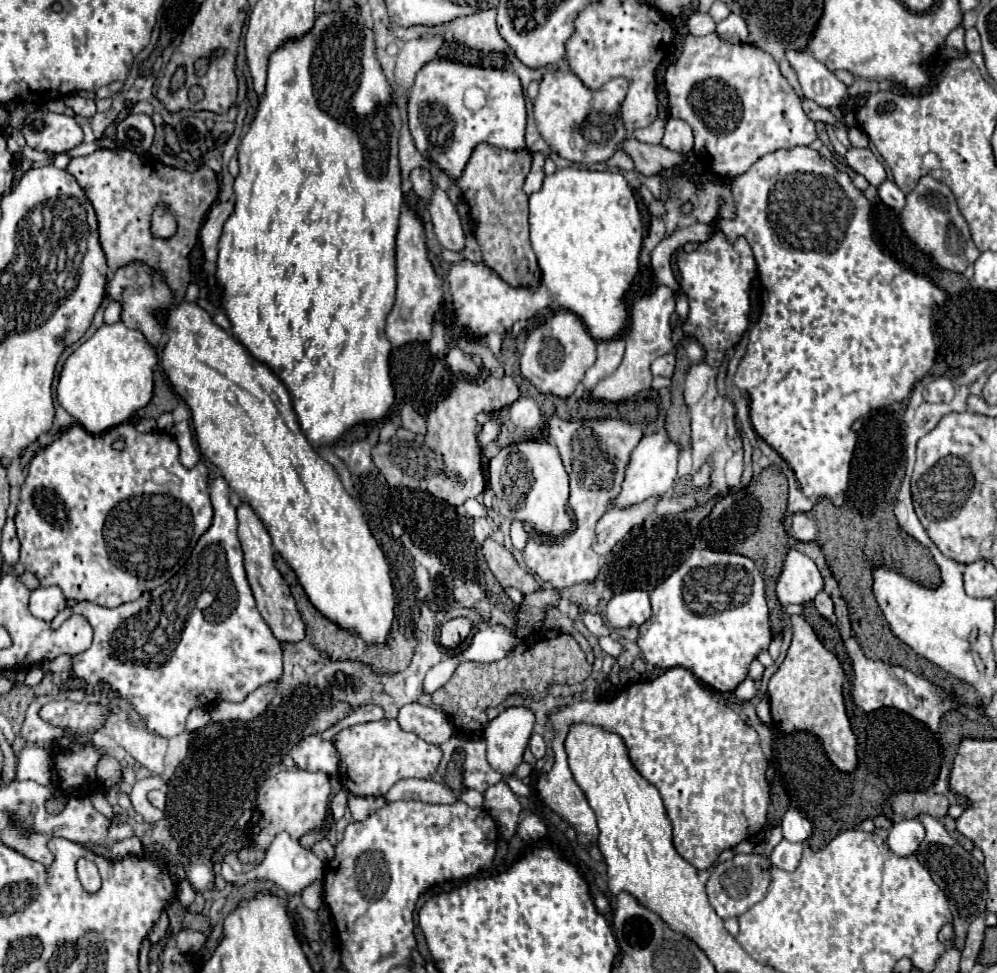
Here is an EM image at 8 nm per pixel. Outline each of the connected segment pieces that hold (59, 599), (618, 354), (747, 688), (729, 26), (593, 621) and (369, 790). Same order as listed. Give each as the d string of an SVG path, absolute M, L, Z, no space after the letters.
M58 586L36 588L30 596L30 612L40 620L50 622L64 608L66 608L66 598Z
M622 336L612 340L598 340L598 358L584 376L586 390L592 390L604 376L610 376L618 368L624 356L624 348L626 348L626 342Z
M746 678L734 692L736 692L738 700L752 700L752 698L756 698L756 696L764 698L764 694L758 692L758 688L756 688L756 684L754 684L752 678Z
M730 14L726 20L716 24L716 34L726 42L744 44L748 42L748 22L738 14Z
M584 614L582 616L584 620L584 626L594 634L594 636L610 636L610 628L606 626L606 622L602 620L600 614Z
M376 720L340 730L332 744L340 756L340 780L356 796L384 796L402 778L430 778L442 758L436 744L404 732L396 720Z

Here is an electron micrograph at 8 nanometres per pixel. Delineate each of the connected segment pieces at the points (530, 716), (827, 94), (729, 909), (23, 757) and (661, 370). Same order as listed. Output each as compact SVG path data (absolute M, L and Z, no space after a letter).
M512 706L500 712L484 728L488 742L488 762L494 770L510 776L522 762L524 748L534 726L534 712L526 706Z
M786 50L788 62L798 72L804 96L826 108L838 108L846 98L847 87L824 64L808 54Z
M736 854L732 860L716 864L706 882L706 894L716 914L722 920L738 918L746 910L750 910L750 906L758 904L768 892L768 884L770 884L768 870L770 870L770 860L758 854Z
M24 746L18 752L14 780L34 780L38 784L52 786L54 776L56 776L56 770L52 764L52 756L46 750L34 748L34 746Z
M664 354L652 362L652 374L672 378L674 372L674 354Z

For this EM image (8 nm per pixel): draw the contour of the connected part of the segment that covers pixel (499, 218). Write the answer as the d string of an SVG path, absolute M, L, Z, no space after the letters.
M478 144L462 176L458 178L462 196L464 200L468 200L468 206L472 208L472 216L476 216L476 240L482 250L482 262L488 268L492 268L510 286L536 286L540 282L540 268L528 236L528 196L522 190L530 168L532 168L532 152L528 148L510 152L490 144Z

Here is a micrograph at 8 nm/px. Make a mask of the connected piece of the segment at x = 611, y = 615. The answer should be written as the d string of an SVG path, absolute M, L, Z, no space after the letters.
M630 590L614 596L606 606L606 618L612 628L640 626L650 616L650 598L644 590Z

